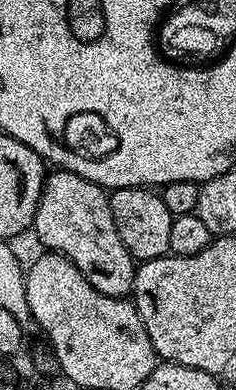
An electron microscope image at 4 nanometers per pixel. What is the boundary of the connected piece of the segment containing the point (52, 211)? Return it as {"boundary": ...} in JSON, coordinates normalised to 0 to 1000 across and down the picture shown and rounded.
{"boundary":[[[212,436],[191,454],[131,592],[157,600],[195,646],[284,659],[419,751],[492,767],[559,759],[585,677],[538,628],[521,628],[504,587],[487,587],[449,482],[297,438]]]}

